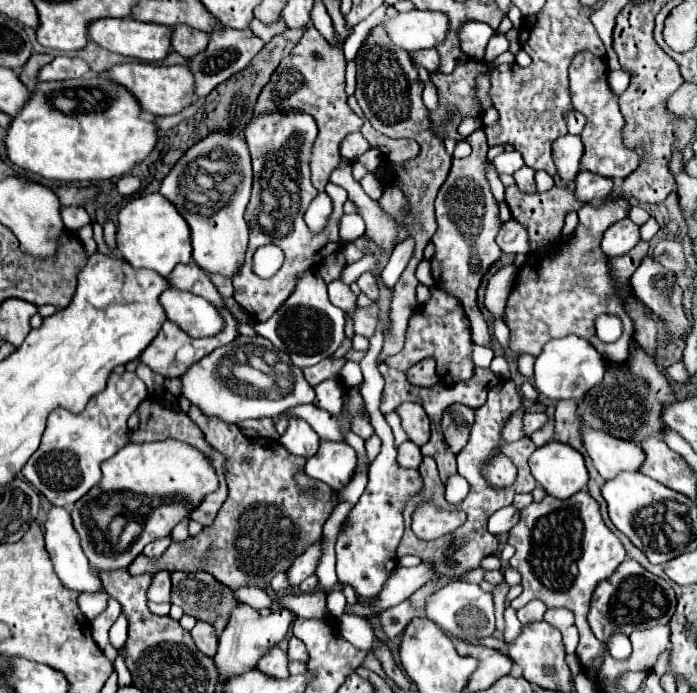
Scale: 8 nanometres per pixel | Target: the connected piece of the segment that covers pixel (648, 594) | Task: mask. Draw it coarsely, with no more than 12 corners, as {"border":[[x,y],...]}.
{"border":[[626,558],[592,594],[588,622],[612,632],[668,624],[676,596]]}

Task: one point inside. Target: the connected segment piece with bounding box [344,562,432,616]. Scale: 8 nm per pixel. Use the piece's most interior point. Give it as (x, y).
(403, 581)

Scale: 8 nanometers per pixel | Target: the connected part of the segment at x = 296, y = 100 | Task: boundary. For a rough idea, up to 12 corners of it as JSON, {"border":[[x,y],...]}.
{"border":[[306,28],[264,86],[254,114],[316,118],[312,184],[342,162],[362,128],[346,104],[342,50]]}

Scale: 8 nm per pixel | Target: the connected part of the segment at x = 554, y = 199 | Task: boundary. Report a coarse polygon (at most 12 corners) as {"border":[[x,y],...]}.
{"border":[[506,188],[514,220],[530,246],[544,250],[560,240],[564,216],[582,202],[572,190],[524,194]]}

